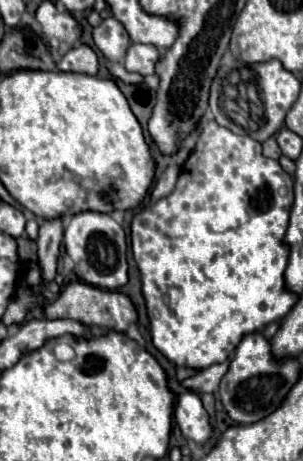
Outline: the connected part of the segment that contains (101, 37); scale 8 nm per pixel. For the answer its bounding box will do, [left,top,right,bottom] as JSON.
[93,16,129,62]

